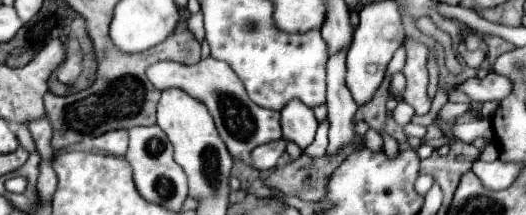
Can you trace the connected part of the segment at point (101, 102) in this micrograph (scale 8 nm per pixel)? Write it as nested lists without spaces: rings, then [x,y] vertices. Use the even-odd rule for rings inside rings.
[[[181,25],[169,39],[143,51],[143,53],[123,53],[111,51],[111,63],[99,63],[97,81],[79,93],[59,97],[47,91],[45,111],[51,115],[53,123],[53,149],[65,149],[73,143],[83,141],[85,137],[103,135],[103,131],[113,129],[131,129],[137,125],[155,123],[155,107],[161,97],[161,91],[151,85],[145,71],[157,61],[177,61],[183,65],[195,65],[201,61],[201,45],[195,37]]]

